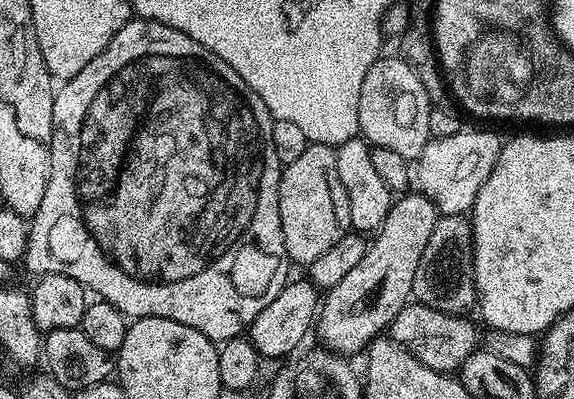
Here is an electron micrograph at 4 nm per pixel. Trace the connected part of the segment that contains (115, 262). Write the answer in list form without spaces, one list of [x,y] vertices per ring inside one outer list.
[[[131,19],[127,21],[124,27],[120,27],[120,31],[116,31],[116,35],[108,43],[108,47],[104,47],[104,51],[100,51],[100,55],[96,55],[96,59],[92,59],[92,63],[88,63],[88,67],[84,67],[84,71],[80,71],[80,75],[70,78],[54,94],[48,187],[44,191],[44,199],[40,199],[40,207],[29,222],[30,234],[28,235],[24,266],[26,265],[27,271],[34,273],[33,275],[69,273],[72,279],[88,283],[88,289],[91,294],[97,295],[101,300],[112,303],[112,307],[116,307],[130,319],[139,317],[172,319],[176,323],[184,323],[188,327],[200,331],[200,335],[204,335],[209,341],[215,343],[231,341],[233,337],[243,336],[249,330],[250,324],[256,319],[256,315],[260,315],[260,311],[264,311],[264,307],[268,307],[268,303],[272,303],[272,299],[276,299],[276,295],[280,295],[282,288],[288,284],[288,278],[291,276],[291,274],[289,275],[290,269],[292,270],[292,262],[286,255],[284,235],[280,227],[278,188],[280,187],[284,166],[282,162],[276,159],[276,147],[272,147],[273,126],[274,121],[271,118],[268,107],[264,107],[264,99],[260,99],[260,95],[256,95],[256,91],[252,91],[252,87],[248,87],[248,83],[244,83],[244,79],[240,79],[240,75],[236,75],[236,71],[232,71],[232,67],[228,67],[228,63],[224,63],[224,59],[212,55],[212,51],[208,51],[208,47],[200,47],[200,43],[196,43],[196,39],[184,35],[184,31],[176,31],[176,27],[168,27],[159,21],[147,21],[145,19]]]

